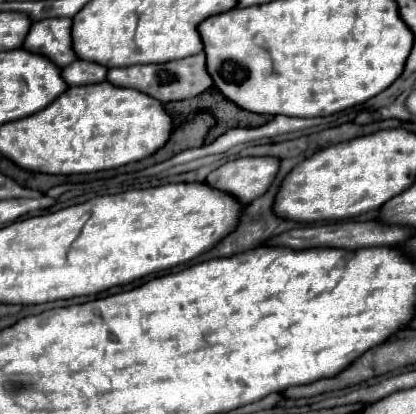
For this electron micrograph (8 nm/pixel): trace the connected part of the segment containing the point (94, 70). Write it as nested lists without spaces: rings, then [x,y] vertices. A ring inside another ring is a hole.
[[[75,60],[67,68],[63,68],[63,78],[69,86],[81,86],[81,84],[95,84],[103,82],[107,78],[107,68],[89,62],[89,60]]]

